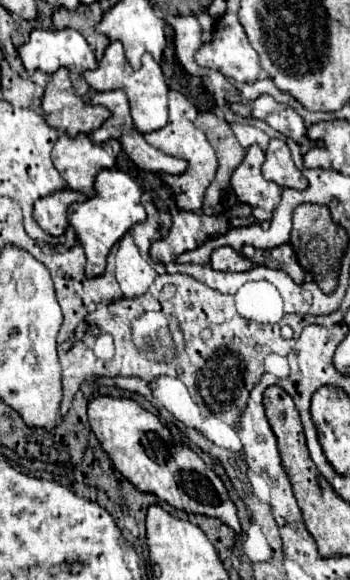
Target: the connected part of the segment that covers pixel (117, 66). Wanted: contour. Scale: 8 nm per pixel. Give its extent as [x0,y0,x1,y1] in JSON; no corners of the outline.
[83,42,169,134]

